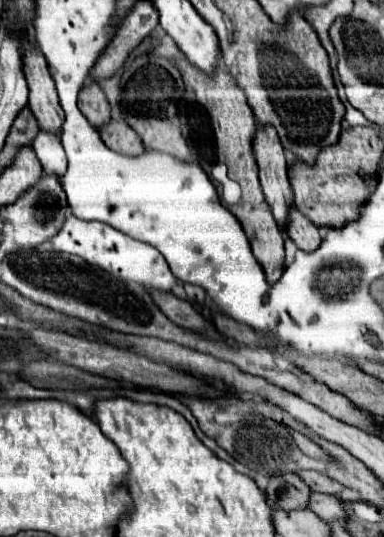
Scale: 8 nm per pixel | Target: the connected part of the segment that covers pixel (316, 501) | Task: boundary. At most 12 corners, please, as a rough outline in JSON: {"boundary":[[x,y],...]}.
{"boundary":[[310,495],[308,505],[324,521],[342,521],[342,501],[334,495]]}

